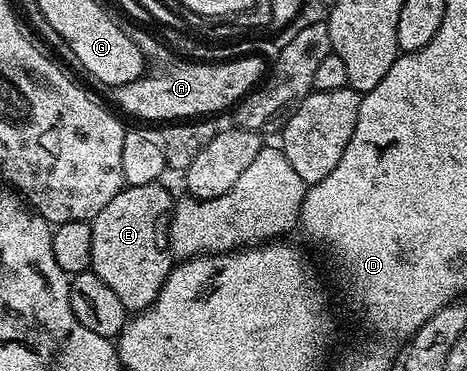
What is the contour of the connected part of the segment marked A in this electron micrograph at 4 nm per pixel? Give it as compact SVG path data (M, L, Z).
M137 27L131 38L144 56L147 72L134 82L120 84L114 90L115 107L121 113L129 112L140 122L181 122L189 118L208 118L223 108L231 109L263 81L266 75L265 57L239 56L220 63L193 62L169 53L150 33L147 27Z

